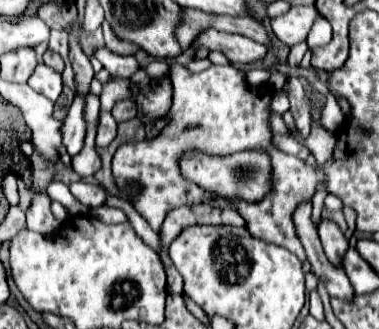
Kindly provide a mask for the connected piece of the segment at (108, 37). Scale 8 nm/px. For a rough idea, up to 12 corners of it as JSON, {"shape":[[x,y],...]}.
{"shape":[[103,22],[105,46],[111,52],[125,56],[139,50],[129,40],[115,38],[107,22]]}

